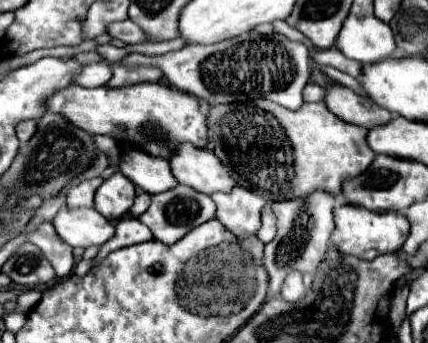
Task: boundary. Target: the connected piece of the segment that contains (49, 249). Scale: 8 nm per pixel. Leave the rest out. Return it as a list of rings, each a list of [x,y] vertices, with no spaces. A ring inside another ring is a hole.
[[[41,223],[39,229],[29,235],[29,241],[43,251],[43,255],[49,259],[59,279],[73,273],[73,267],[75,267],[73,247],[69,247],[59,239],[51,223]]]

